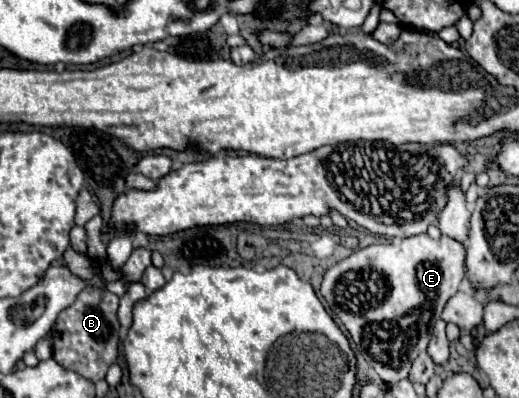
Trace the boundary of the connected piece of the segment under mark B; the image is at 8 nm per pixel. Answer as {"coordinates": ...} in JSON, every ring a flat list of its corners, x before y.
{"coordinates":[[86,286,76,302,62,310,56,328,54,328,54,360,62,364,64,368,84,376,86,380,98,382,106,376,108,368,116,362,118,358,118,332,120,332,120,322,116,316,118,310,118,296,108,292,106,288,96,288,96,286]]}

